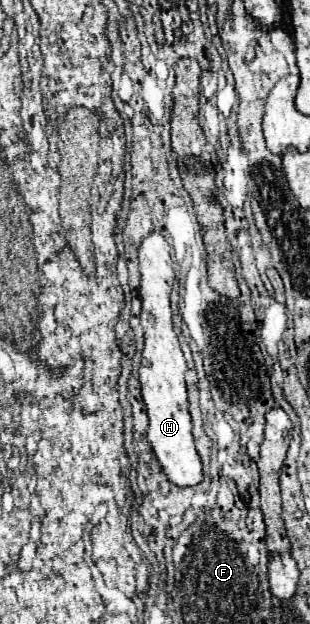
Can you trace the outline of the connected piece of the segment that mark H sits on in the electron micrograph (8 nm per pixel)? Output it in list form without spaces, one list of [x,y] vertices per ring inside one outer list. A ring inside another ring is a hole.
[[[157,231],[149,233],[139,247],[139,271],[141,271],[141,327],[145,331],[143,359],[139,367],[141,395],[149,415],[147,441],[153,447],[157,461],[163,467],[163,473],[171,483],[179,487],[197,485],[203,479],[201,459],[197,455],[193,435],[191,435],[191,417],[187,409],[187,389],[185,389],[185,357],[179,347],[179,339],[173,333],[171,325],[171,307],[169,293],[173,285],[173,261],[169,253],[169,243]]]

